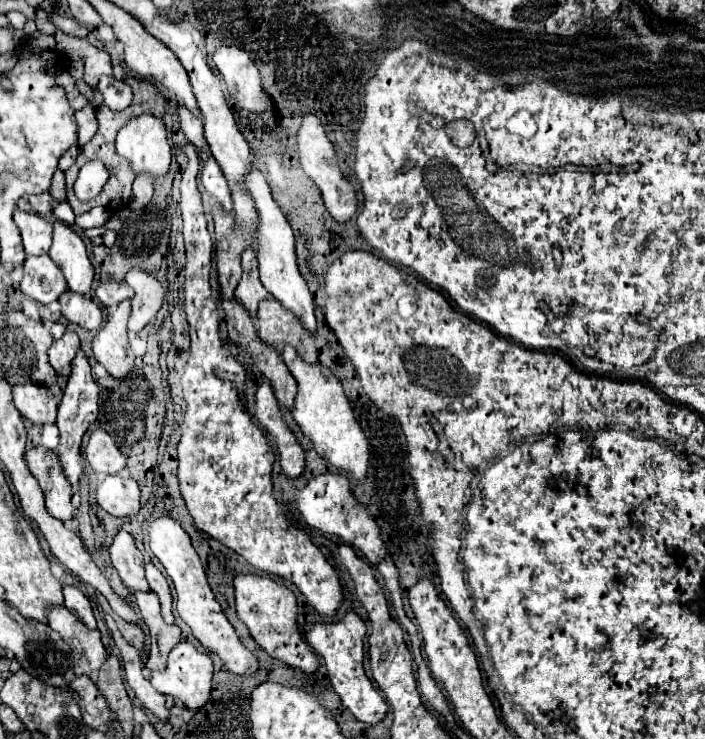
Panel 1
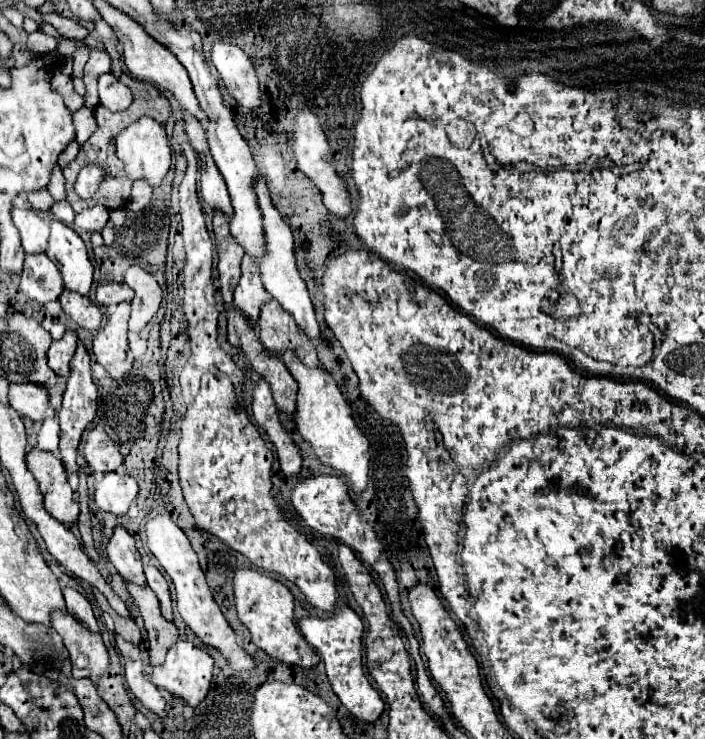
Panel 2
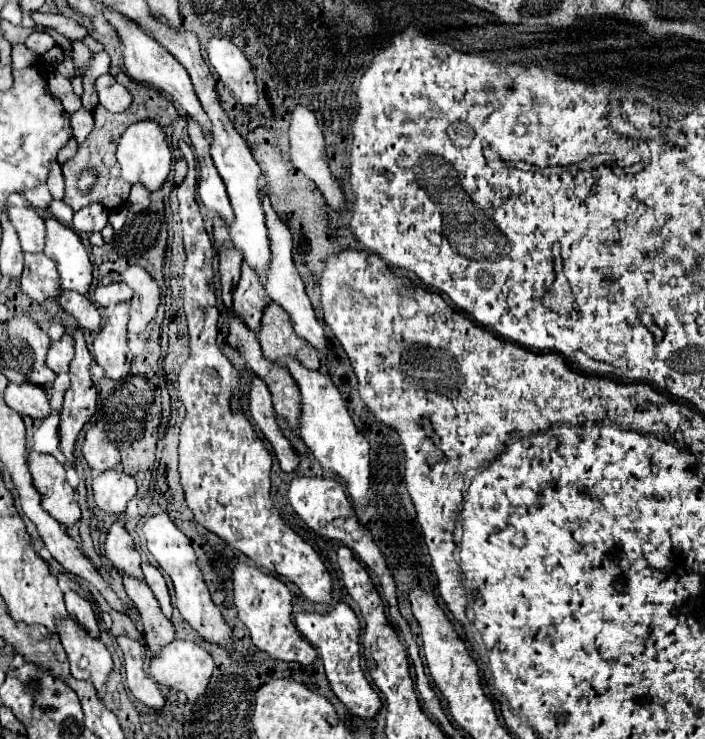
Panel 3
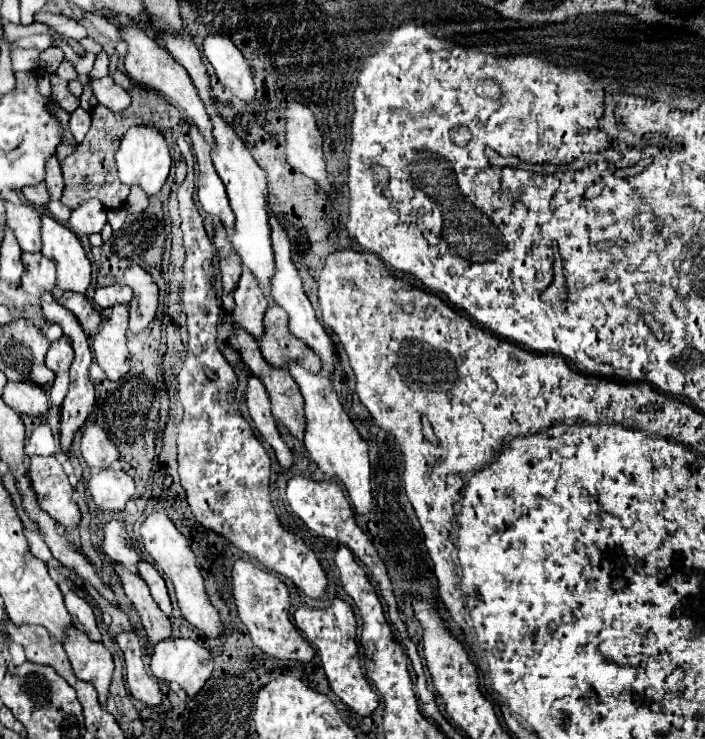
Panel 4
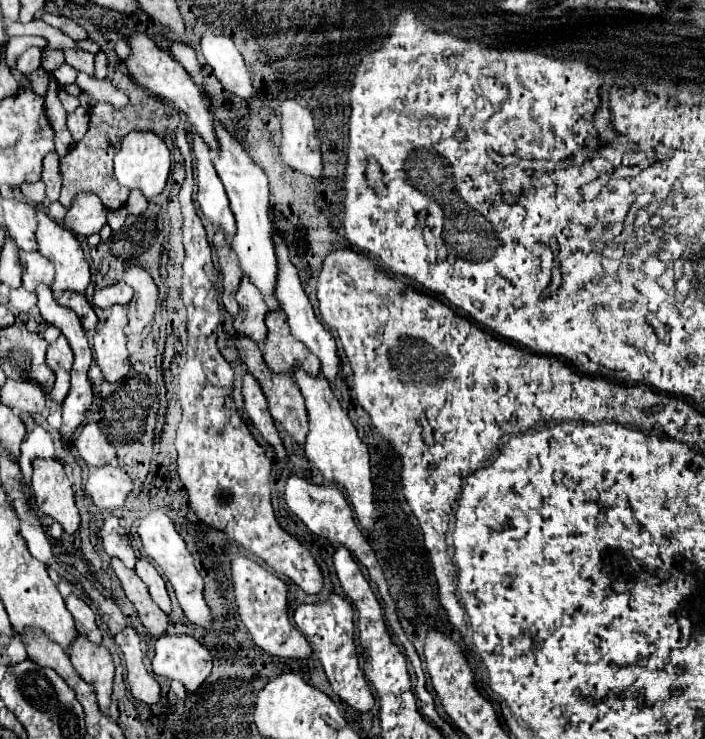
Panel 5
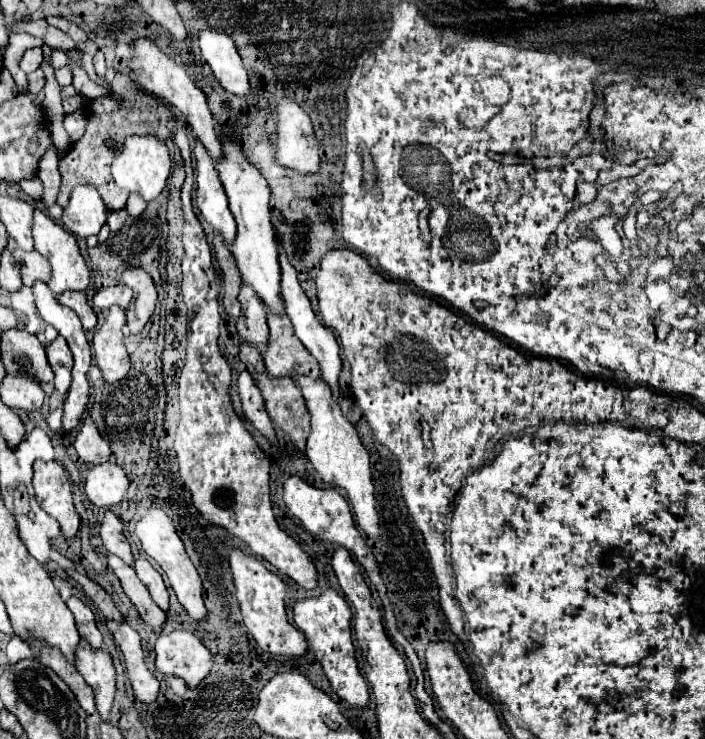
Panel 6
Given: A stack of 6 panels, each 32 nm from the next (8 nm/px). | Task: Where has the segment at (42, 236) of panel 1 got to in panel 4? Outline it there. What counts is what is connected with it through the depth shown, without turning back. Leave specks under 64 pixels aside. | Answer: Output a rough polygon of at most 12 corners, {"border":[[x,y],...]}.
{"border":[[4,202],[6,222],[24,252],[40,252],[40,214]]}

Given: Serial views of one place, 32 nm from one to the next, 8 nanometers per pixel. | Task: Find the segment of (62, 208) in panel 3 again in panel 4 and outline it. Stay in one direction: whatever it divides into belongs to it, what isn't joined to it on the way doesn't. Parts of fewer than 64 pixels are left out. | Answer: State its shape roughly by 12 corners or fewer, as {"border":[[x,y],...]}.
{"border":[[60,200],[48,204],[48,214],[60,224],[70,218],[70,208]]}

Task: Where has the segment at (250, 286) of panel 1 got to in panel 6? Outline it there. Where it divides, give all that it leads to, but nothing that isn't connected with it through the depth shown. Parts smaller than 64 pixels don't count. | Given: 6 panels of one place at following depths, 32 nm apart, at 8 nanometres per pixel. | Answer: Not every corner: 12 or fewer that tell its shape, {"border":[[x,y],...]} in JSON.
{"border":[[242,286],[238,302],[242,318],[236,330],[242,342],[266,346],[268,310],[250,286]]}

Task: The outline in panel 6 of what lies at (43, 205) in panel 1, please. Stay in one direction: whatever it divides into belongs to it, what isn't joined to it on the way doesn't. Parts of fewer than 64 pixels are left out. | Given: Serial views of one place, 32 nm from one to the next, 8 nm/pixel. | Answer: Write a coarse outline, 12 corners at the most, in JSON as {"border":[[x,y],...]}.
{"border":[[22,180],[20,188],[34,202],[42,200],[42,182]]}

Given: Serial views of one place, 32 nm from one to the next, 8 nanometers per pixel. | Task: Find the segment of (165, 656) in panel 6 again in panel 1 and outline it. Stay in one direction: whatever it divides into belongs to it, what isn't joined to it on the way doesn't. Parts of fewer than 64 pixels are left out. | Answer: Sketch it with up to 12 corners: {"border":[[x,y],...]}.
{"border":[[180,642],[152,686],[192,712],[212,692],[212,658]]}

